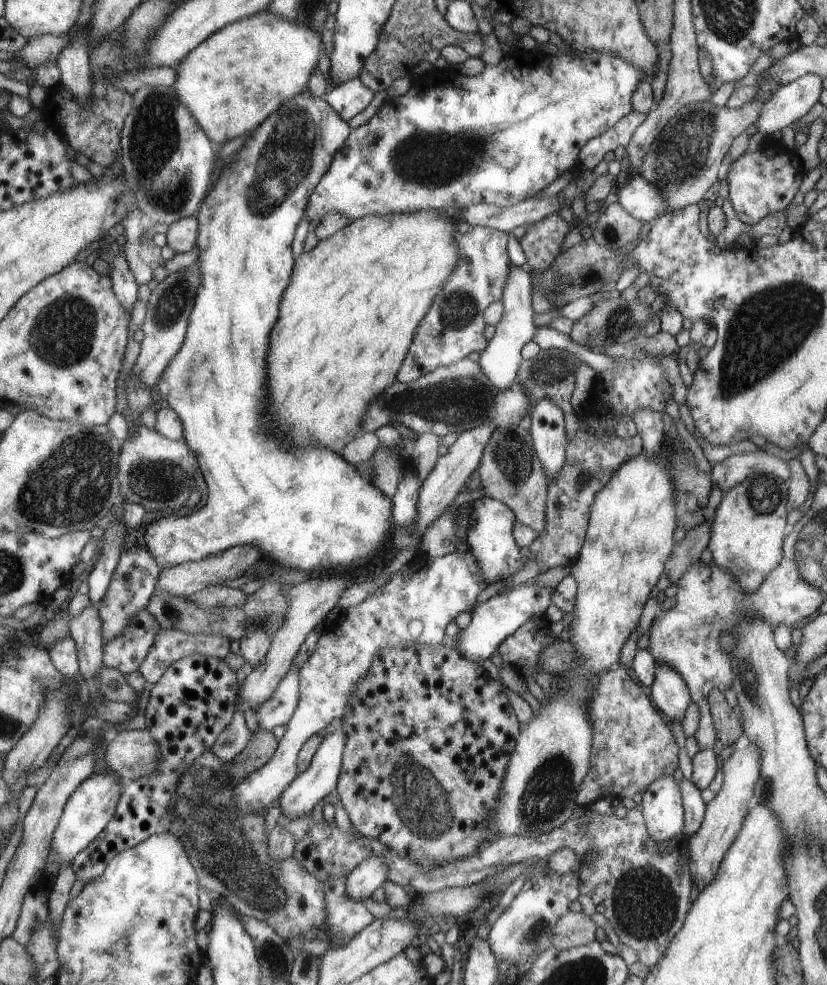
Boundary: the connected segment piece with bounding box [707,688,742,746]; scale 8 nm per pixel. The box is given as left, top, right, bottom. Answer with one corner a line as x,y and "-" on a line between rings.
717,688
709,690
707,703
716,731
716,739
723,746
731,745
742,734
742,727
737,720
737,714
733,712
733,708
729,708
723,692

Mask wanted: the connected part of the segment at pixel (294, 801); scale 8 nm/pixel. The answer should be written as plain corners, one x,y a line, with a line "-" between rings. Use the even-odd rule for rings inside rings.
335,730
332,734
324,736
322,744
310,762
310,767
305,772
297,774
293,783
279,796
278,802
281,808
280,815
287,821
301,816
307,816
319,800
322,800
329,792
336,788
339,772
342,765
343,748
347,736
341,730

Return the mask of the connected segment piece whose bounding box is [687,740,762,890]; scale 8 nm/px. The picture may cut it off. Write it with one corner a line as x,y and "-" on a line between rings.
751,740
744,749
735,749
727,760
721,765
723,780
719,792
704,805
703,821
697,832
687,840
689,852
690,878
701,890
705,884
714,880
715,872
718,872
719,864
722,864
723,856
734,843
735,836
742,827
742,821
746,817
751,806
750,798
754,794
755,783
758,782
759,768
762,766
762,753

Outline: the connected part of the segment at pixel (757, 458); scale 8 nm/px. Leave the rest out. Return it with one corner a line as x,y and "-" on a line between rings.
745,452
732,454
721,462
711,466
711,485
717,486
721,493
727,492
735,484
739,484
749,474
773,474
777,478
788,480
791,470
785,460
771,456
766,452

